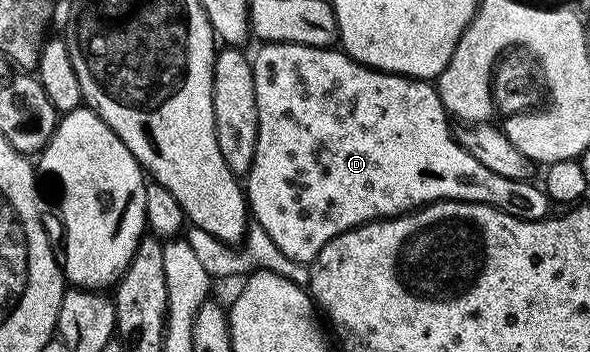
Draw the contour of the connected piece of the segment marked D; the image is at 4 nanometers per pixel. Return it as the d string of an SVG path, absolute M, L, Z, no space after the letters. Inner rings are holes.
M263 43L257 48L258 52L253 52L252 62L254 64L254 84L256 85L256 113L258 114L258 140L256 141L256 157L254 163L250 166L250 170L244 179L244 190L246 193L246 201L248 204L249 214L252 216L253 222L257 226L264 229L264 233L268 233L268 237L272 237L272 241L276 245L276 249L280 249L280 253L284 253L284 257L288 257L297 263L305 263L307 265L313 263L314 258L320 253L320 249L324 249L324 245L328 245L328 241L332 241L332 237L340 237L340 233L351 231L353 227L363 227L366 223L372 223L376 219L393 219L396 215L404 215L407 211L413 211L420 207L425 207L428 203L437 203L443 199L460 199L464 203L487 203L489 207L500 209L504 213L508 213L517 219L524 221L536 221L537 219L545 219L551 214L552 200L541 186L537 187L534 181L512 181L508 177L500 177L500 173L492 173L492 169L484 169L484 165L480 165L480 161L476 161L476 157L472 157L472 153L468 153L461 145L458 144L455 132L450 131L451 120L448 118L446 106L440 101L438 96L438 88L433 82L424 79L409 79L406 75L393 75L390 71L377 71L374 67L365 67L363 63L357 63L355 59L351 59L345 51L341 49L331 49L329 47L309 47L308 45L296 45L295 43Z

